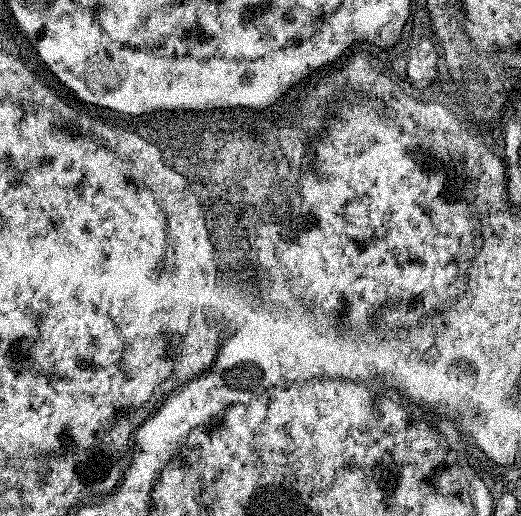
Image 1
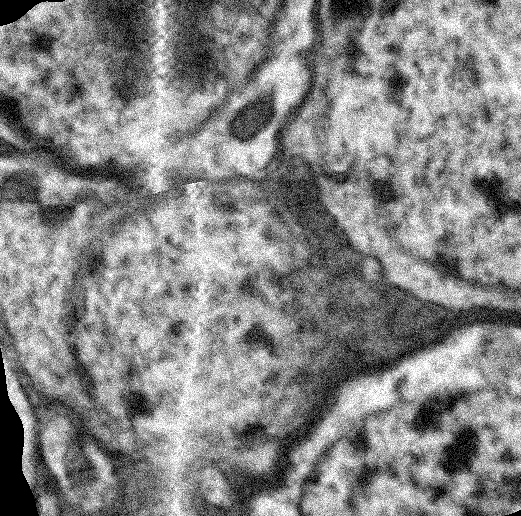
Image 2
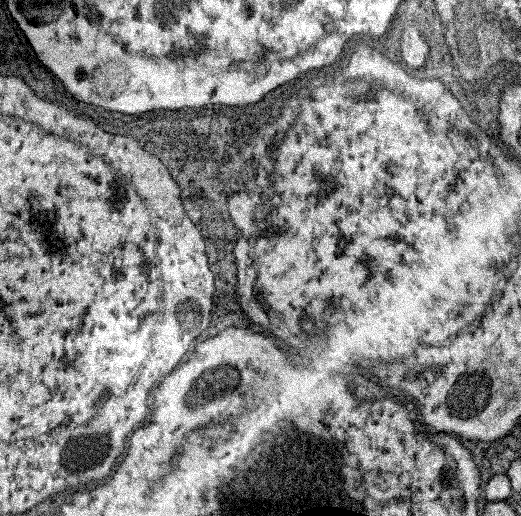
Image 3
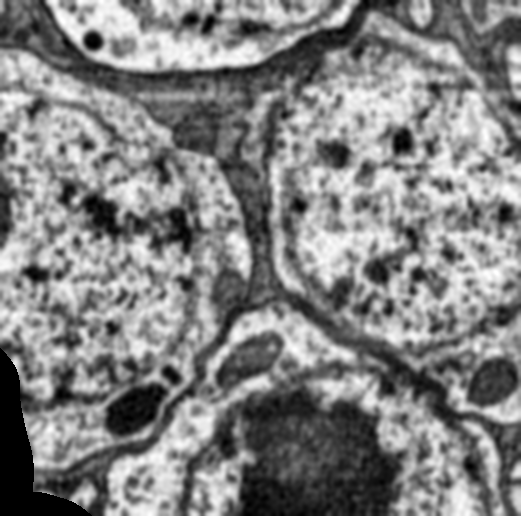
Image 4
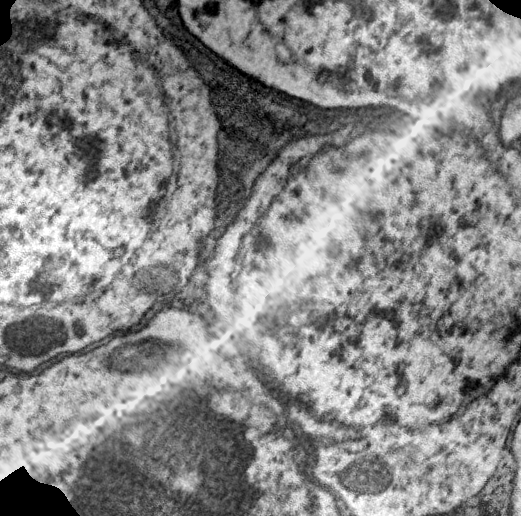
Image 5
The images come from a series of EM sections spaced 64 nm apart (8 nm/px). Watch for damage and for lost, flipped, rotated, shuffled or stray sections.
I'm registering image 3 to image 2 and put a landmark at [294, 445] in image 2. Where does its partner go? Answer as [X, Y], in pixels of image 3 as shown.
[329, 70]

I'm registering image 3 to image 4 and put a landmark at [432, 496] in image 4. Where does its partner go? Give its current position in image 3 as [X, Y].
[406, 512]

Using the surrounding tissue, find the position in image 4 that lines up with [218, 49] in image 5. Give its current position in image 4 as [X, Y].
[130, 61]

